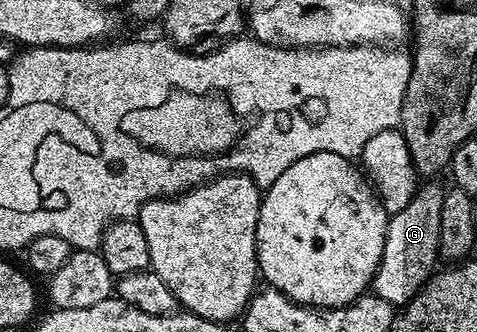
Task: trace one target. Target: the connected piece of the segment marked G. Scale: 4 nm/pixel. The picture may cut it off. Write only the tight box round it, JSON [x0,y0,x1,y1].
[372,183,445,306]

